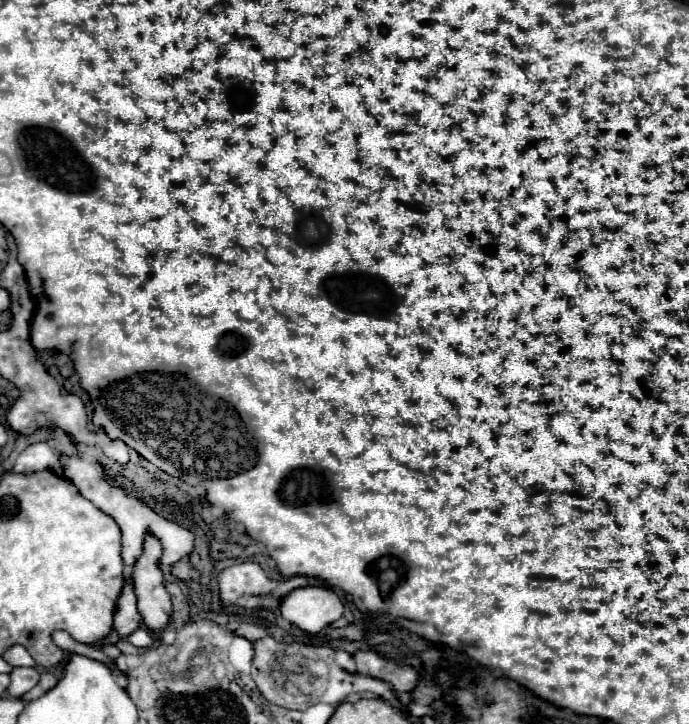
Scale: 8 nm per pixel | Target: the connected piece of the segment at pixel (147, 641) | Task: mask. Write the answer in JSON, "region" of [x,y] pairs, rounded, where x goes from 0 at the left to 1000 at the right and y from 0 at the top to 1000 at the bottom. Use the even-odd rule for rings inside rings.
{"region":[[[206,866],[206,869],[194,872],[194,874],[186,880],[186,888],[194,891],[194,894],[206,894],[206,896],[212,896],[212,894],[218,894],[218,891],[224,888],[224,883],[221,883],[218,872],[212,872],[212,869]]]}

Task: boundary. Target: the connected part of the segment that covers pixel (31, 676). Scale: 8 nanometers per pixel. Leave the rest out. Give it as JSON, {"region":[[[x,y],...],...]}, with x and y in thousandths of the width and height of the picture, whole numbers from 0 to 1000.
{"region":[[[20,921],[17,930],[15,930],[15,946],[12,946],[12,960],[20,963],[20,965],[29,965],[38,954],[44,954],[55,938],[58,938],[58,930],[55,924],[46,924],[46,921]]]}

